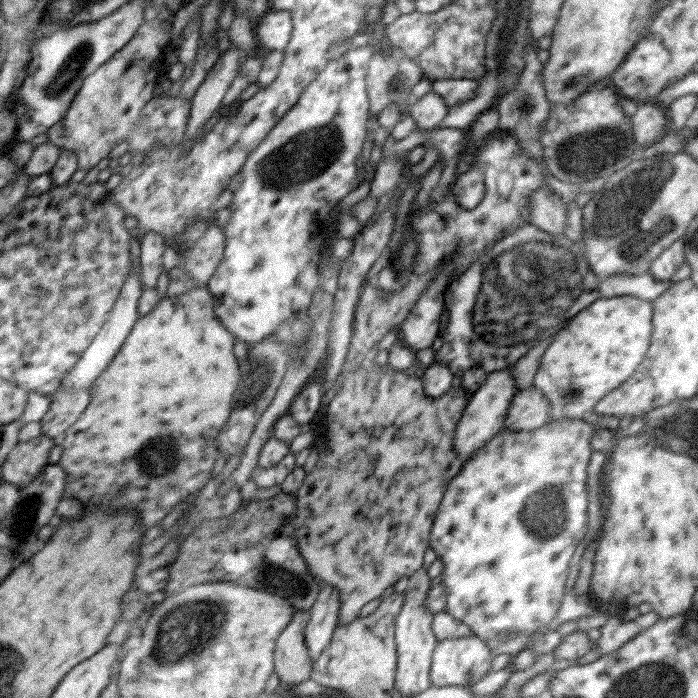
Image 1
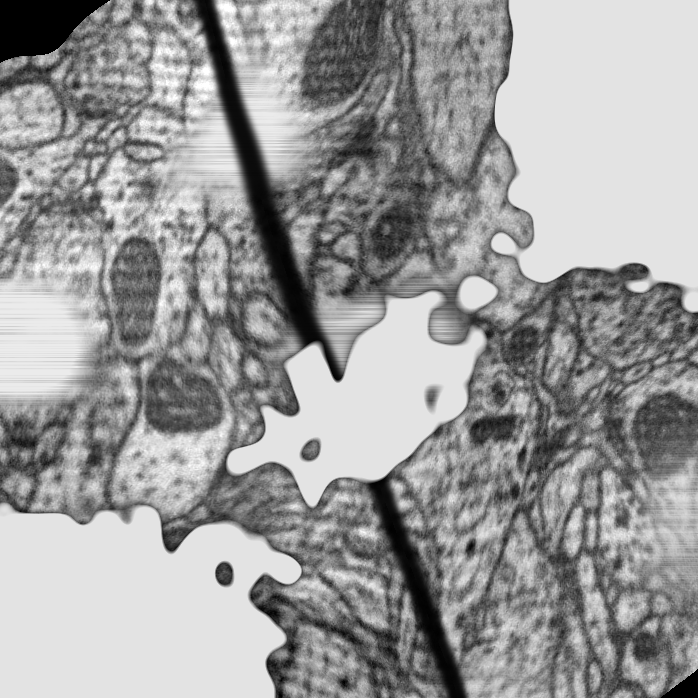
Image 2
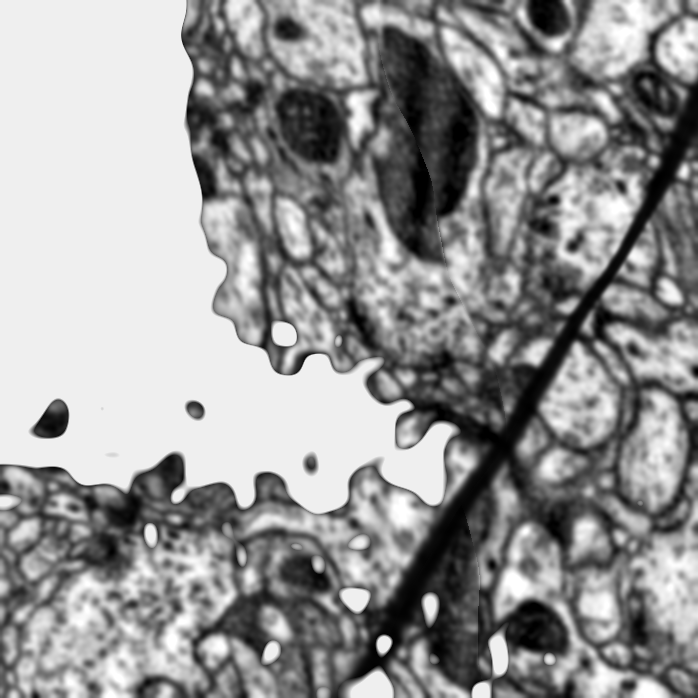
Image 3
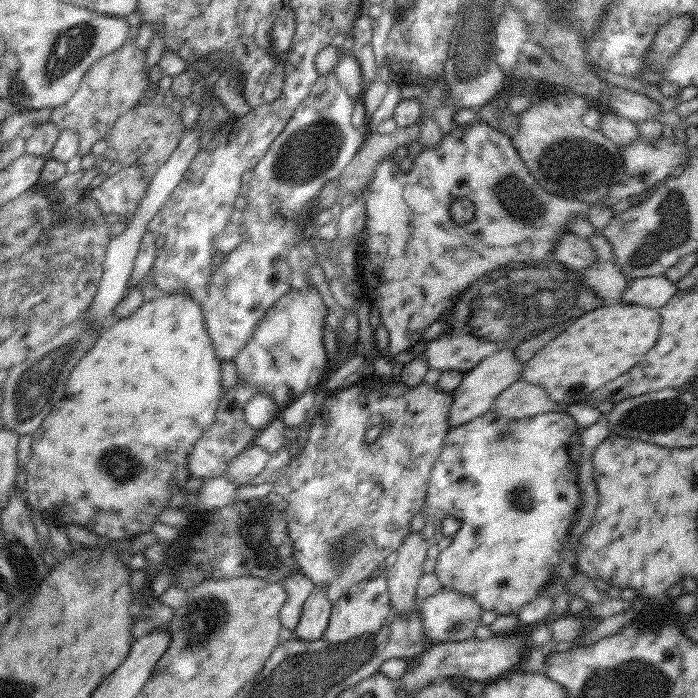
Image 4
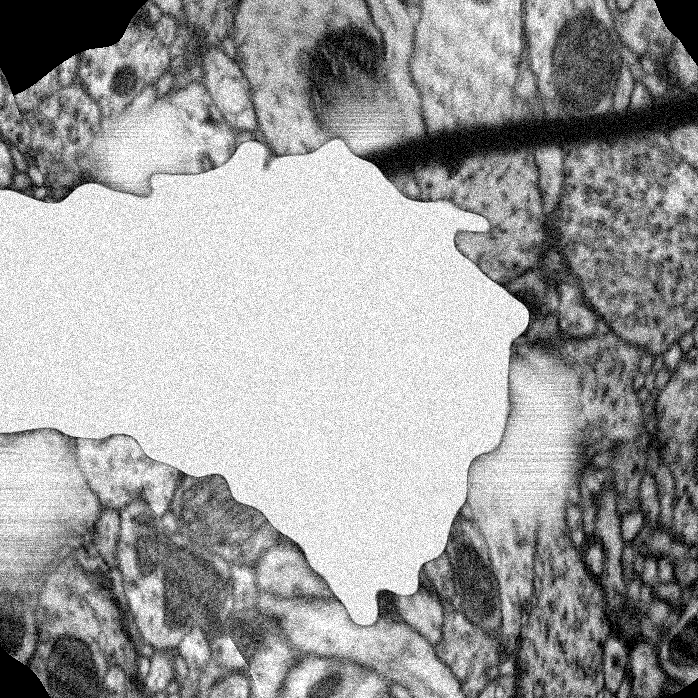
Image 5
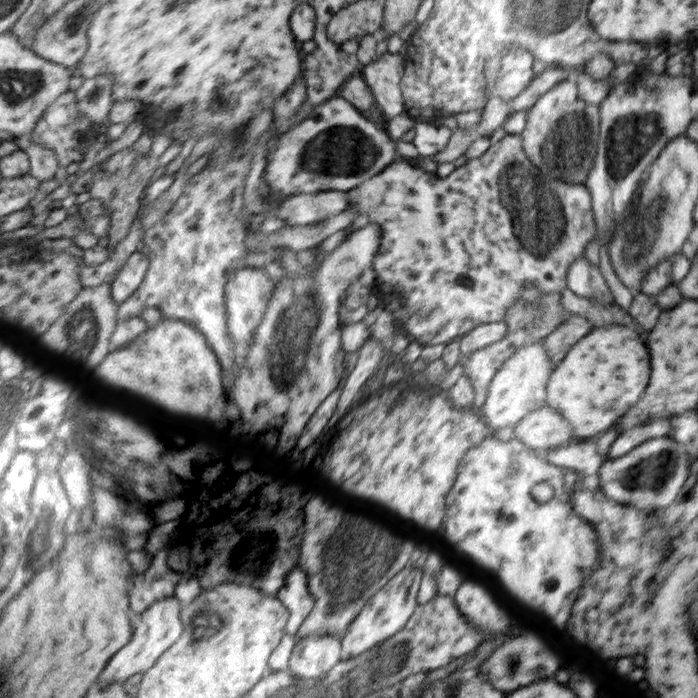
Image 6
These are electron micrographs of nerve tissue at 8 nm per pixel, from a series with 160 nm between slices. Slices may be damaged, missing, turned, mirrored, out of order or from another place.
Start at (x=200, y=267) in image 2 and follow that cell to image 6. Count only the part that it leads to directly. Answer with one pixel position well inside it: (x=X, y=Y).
(x=518, y=385)

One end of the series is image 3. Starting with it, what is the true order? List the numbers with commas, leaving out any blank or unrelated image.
3, 6, 4, 1, 5, 2

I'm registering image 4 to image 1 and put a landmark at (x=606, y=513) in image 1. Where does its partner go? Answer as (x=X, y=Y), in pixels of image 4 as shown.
(x=582, y=498)

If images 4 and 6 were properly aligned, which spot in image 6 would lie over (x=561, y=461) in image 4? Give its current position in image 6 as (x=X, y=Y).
(x=558, y=518)

